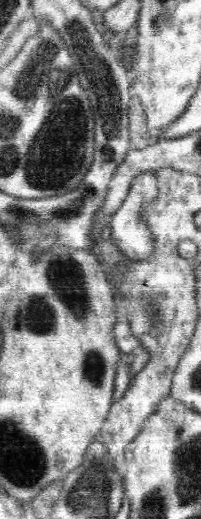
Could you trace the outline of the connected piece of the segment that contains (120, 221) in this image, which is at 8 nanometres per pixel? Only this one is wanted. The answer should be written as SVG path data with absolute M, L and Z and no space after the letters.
M140 173L136 175L136 179L132 181L132 187L128 191L126 201L120 206L114 215L108 218L109 224L105 236L114 242L114 246L118 246L118 250L122 252L122 256L132 262L138 262L142 259L150 258L155 253L155 242L152 234L146 226L146 222L142 220L142 211L146 205L150 205L158 195L158 182L154 173Z

